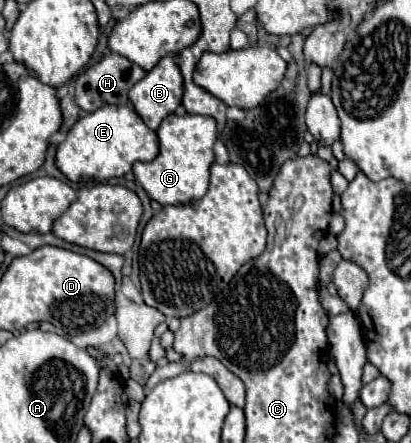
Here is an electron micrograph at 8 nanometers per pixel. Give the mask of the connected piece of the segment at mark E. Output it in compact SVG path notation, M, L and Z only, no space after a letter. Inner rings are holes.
M105 104L101 108L97 108L95 112L85 114L83 118L79 118L73 128L67 132L67 138L57 146L57 154L55 154L55 166L71 180L71 182L81 182L83 178L91 178L95 182L101 180L109 180L109 178L117 178L123 176L127 172L131 172L133 162L141 160L141 162L149 162L159 154L159 140L157 134L145 126L145 122L137 116L137 112L131 106L113 106L113 104Z

